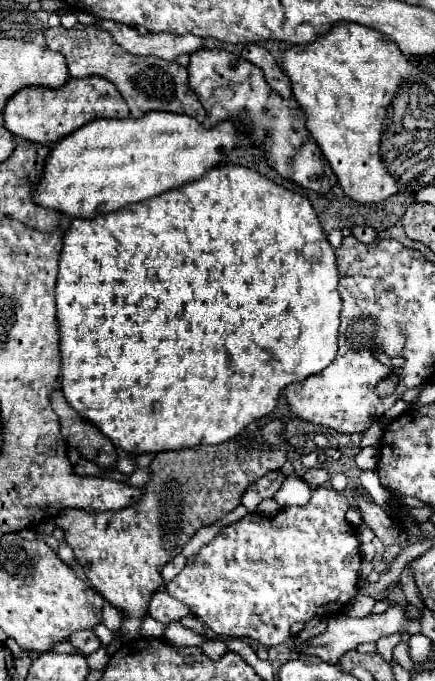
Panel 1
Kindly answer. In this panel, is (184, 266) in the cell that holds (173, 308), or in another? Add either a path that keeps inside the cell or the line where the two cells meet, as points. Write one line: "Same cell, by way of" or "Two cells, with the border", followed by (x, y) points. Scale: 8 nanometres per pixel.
Same cell, by way of (184, 288)

